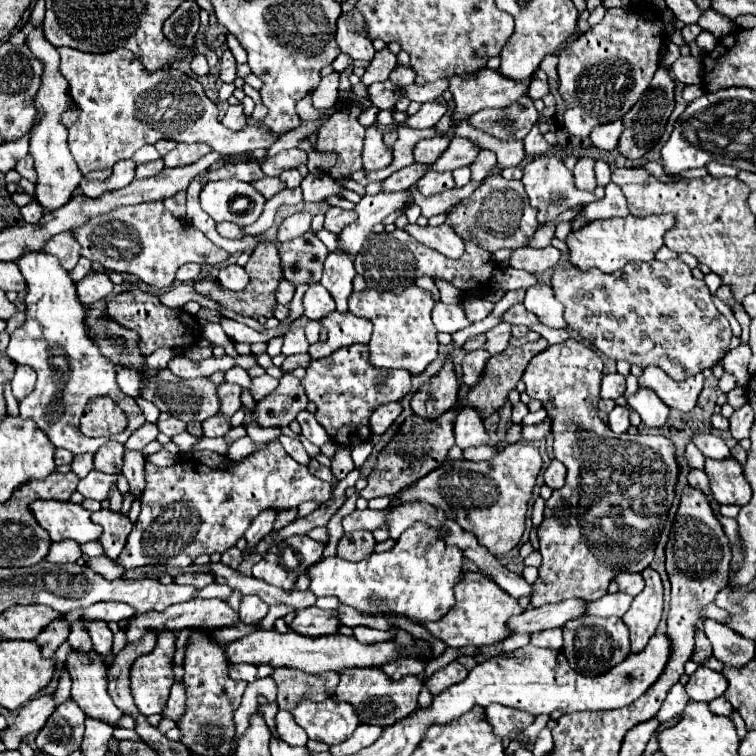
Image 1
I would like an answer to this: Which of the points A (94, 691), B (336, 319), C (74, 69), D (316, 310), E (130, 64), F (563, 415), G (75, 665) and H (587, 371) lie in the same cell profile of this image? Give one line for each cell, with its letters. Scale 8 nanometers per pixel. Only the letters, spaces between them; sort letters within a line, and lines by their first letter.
A G
B
C E
D
F H

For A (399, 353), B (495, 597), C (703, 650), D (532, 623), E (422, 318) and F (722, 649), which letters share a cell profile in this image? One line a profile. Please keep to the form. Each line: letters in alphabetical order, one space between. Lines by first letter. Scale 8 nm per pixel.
A E
B
C
D
F

